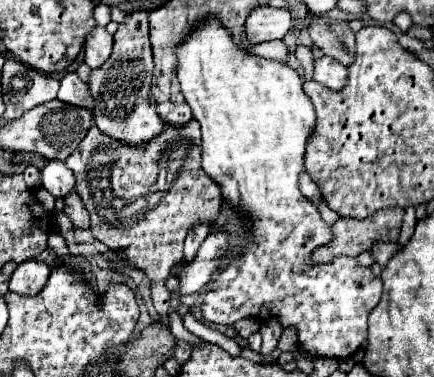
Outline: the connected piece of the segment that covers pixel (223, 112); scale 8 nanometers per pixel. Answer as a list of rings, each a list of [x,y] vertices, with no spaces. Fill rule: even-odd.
[[[207,18],[203,20],[197,30],[181,44],[177,46],[177,58],[179,58],[179,82],[181,82],[181,92],[187,100],[187,104],[193,110],[193,118],[201,124],[201,156],[203,156],[203,172],[207,172],[207,176],[221,186],[221,196],[223,196],[223,204],[227,204],[229,208],[241,212],[241,216],[249,218],[249,228],[251,228],[251,238],[243,244],[243,252],[239,256],[237,264],[229,264],[225,270],[221,270],[215,280],[209,282],[207,292],[203,296],[203,304],[201,304],[201,312],[203,318],[211,324],[225,324],[231,326],[241,318],[255,318],[255,320],[269,320],[269,318],[279,318],[283,328],[295,326],[297,330],[297,338],[299,338],[299,348],[311,356],[325,356],[325,358],[337,358],[337,360],[345,360],[349,356],[353,356],[361,342],[367,338],[367,318],[371,314],[371,310],[379,304],[381,300],[381,292],[383,292],[383,282],[375,280],[377,276],[371,272],[371,268],[361,268],[357,264],[355,258],[333,258],[327,264],[313,264],[311,262],[311,254],[315,248],[329,244],[329,240],[333,240],[333,232],[331,226],[321,218],[319,210],[301,194],[299,190],[299,174],[305,170],[303,166],[303,156],[305,156],[305,144],[309,142],[309,136],[313,134],[315,128],[315,112],[313,112],[313,104],[311,100],[305,96],[303,92],[303,80],[299,78],[299,74],[289,68],[285,62],[277,62],[277,60],[267,60],[267,58],[257,58],[253,54],[247,54],[245,50],[237,48],[229,36],[229,32],[219,24],[217,18]]]

